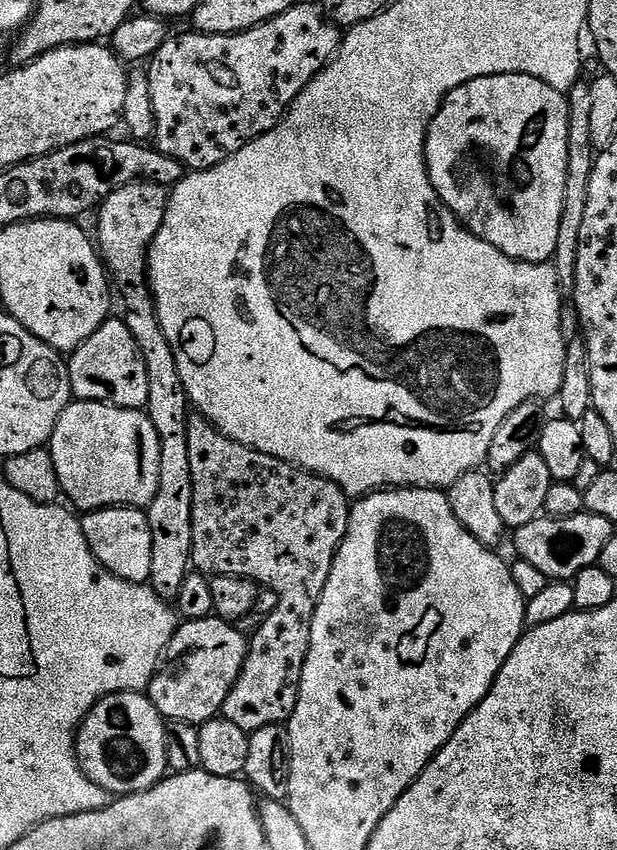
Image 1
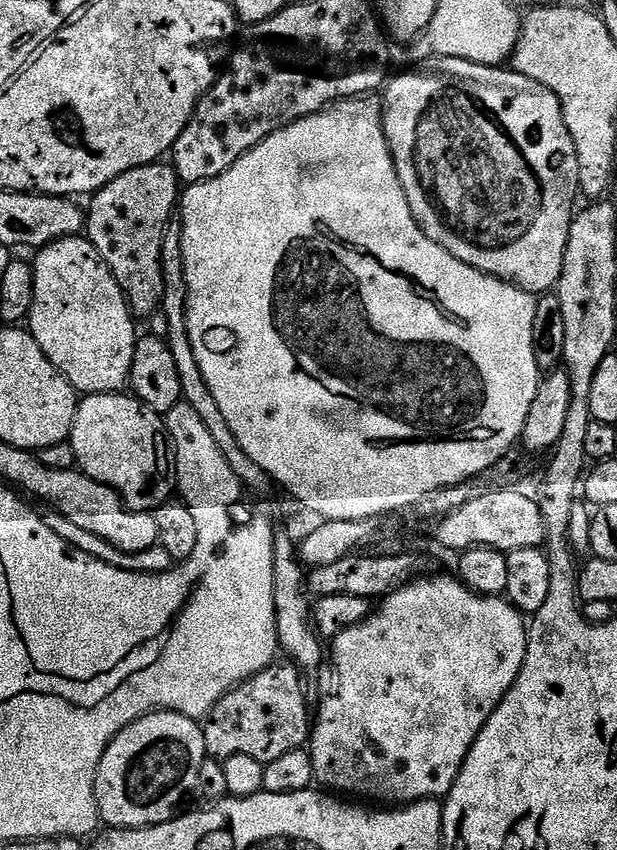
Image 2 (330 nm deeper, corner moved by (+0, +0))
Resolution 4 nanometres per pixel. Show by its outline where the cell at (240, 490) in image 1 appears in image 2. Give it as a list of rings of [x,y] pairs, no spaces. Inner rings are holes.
[[[277,662],[263,668],[237,688],[231,688],[212,707],[212,711],[203,721],[208,756],[223,762],[226,758],[234,758],[234,754],[247,754],[250,758],[258,758],[258,762],[266,765],[274,762],[274,758],[282,758],[282,754],[290,754],[290,750],[305,747],[310,740],[310,712],[308,716],[308,696],[304,693],[304,680],[300,675],[302,672],[297,665],[291,662]]]

